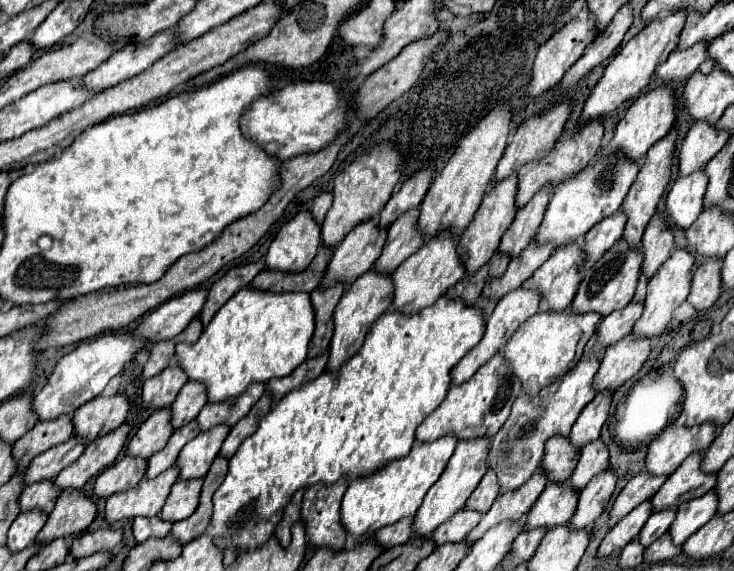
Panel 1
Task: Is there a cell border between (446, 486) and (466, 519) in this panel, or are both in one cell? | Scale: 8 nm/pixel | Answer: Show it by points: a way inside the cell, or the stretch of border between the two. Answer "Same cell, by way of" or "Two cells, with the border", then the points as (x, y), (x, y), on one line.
Two cells, with the border (432, 537), (436, 528), (445, 524), (460, 510), (465, 509)

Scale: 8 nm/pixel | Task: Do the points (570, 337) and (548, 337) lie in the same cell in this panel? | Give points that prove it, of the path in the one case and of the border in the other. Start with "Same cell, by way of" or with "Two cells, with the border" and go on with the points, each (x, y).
Same cell, by way of (559, 336)

